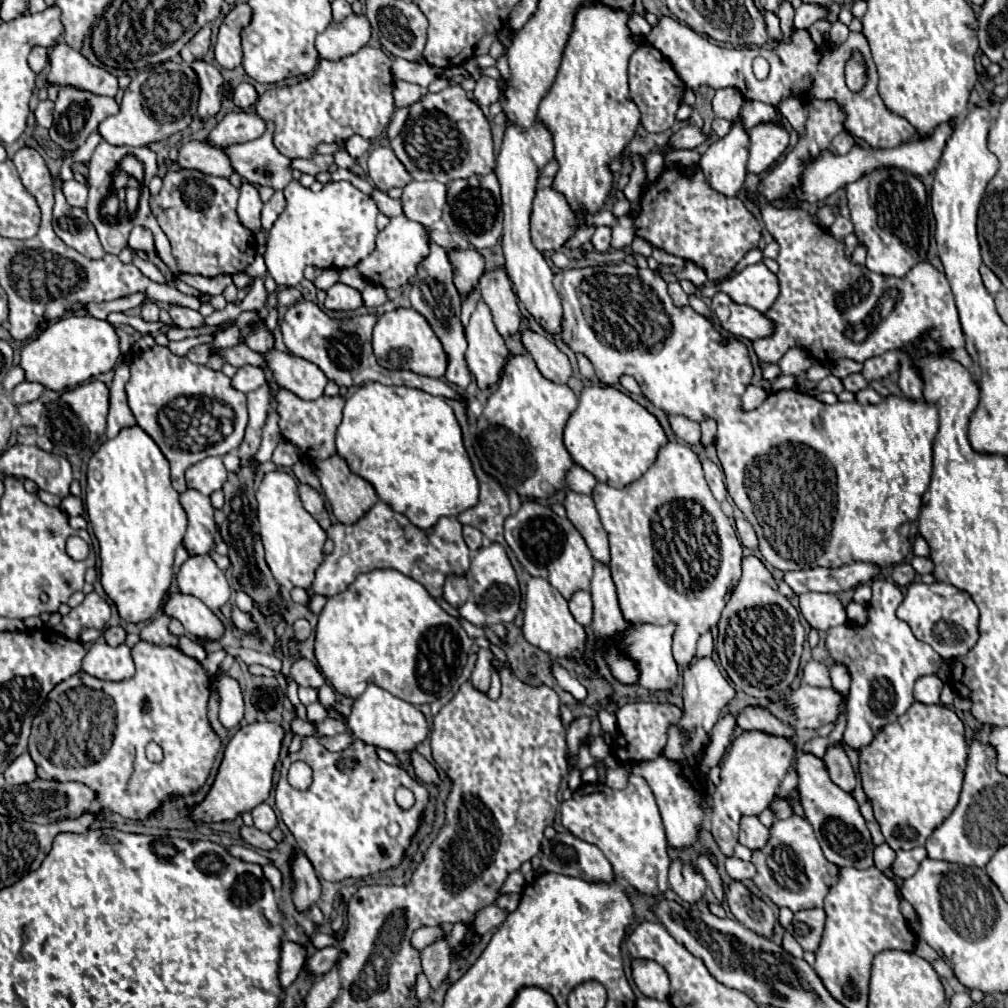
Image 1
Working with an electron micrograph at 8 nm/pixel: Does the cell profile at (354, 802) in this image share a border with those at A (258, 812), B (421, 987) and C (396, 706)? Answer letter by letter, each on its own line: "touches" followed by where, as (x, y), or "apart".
A: touches (277, 812)
B: apart
C: touches (364, 742)

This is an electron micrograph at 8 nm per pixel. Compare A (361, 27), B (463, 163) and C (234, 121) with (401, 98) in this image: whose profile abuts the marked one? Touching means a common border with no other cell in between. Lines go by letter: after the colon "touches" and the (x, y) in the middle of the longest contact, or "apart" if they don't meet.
A: apart
B: touches (419, 99)
C: apart

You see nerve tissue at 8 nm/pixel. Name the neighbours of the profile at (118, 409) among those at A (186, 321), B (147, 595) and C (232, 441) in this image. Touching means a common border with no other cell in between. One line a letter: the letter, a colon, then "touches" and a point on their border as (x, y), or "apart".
A: apart
B: touches (120, 430)
C: touches (126, 394)

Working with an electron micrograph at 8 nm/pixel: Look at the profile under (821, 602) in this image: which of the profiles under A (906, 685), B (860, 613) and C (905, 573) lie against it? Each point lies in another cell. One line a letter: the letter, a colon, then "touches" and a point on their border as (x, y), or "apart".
A: touches (837, 625)
B: touches (846, 615)
C: apart

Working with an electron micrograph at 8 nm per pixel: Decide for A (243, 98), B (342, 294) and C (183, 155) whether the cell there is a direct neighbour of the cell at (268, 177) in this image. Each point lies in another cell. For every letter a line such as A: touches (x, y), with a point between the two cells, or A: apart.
A: apart
B: apart
C: touches (227, 158)

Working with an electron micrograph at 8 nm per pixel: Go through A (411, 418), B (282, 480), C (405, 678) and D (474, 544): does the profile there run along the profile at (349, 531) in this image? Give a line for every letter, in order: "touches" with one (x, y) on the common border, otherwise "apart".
A: touches (410, 520)
B: touches (315, 571)
C: touches (390, 569)
D: touches (464, 540)

